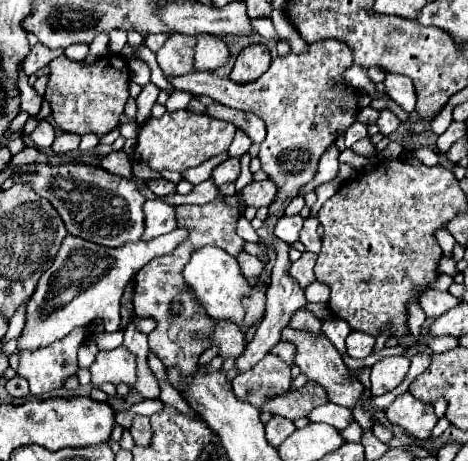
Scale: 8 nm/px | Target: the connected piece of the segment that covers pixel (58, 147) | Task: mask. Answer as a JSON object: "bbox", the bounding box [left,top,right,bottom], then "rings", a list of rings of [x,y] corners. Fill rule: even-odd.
{"bbox":[52,133,80,153],"rings":[[[62,133],[60,137],[54,139],[52,143],[52,151],[54,153],[70,153],[70,151],[76,151],[78,149],[78,143],[80,143],[80,135],[72,135],[72,133]]]}

